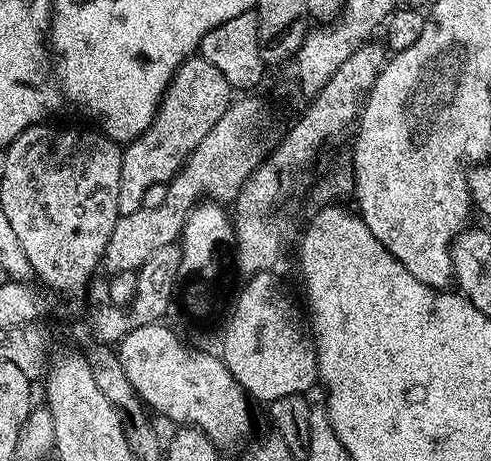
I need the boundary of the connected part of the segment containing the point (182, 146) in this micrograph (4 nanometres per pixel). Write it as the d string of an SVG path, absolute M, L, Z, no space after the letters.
M194 55L188 57L180 65L161 97L161 106L157 109L157 114L153 116L152 123L134 141L128 142L124 146L121 154L121 170L119 171L120 216L131 215L136 209L140 209L143 206L143 195L147 195L148 188L166 184L176 176L184 167L185 160L195 151L195 147L206 138L207 131L210 131L211 127L222 118L234 97L233 86L227 83L227 79L223 79L223 74L213 64L207 63L207 59L203 59L200 55Z

